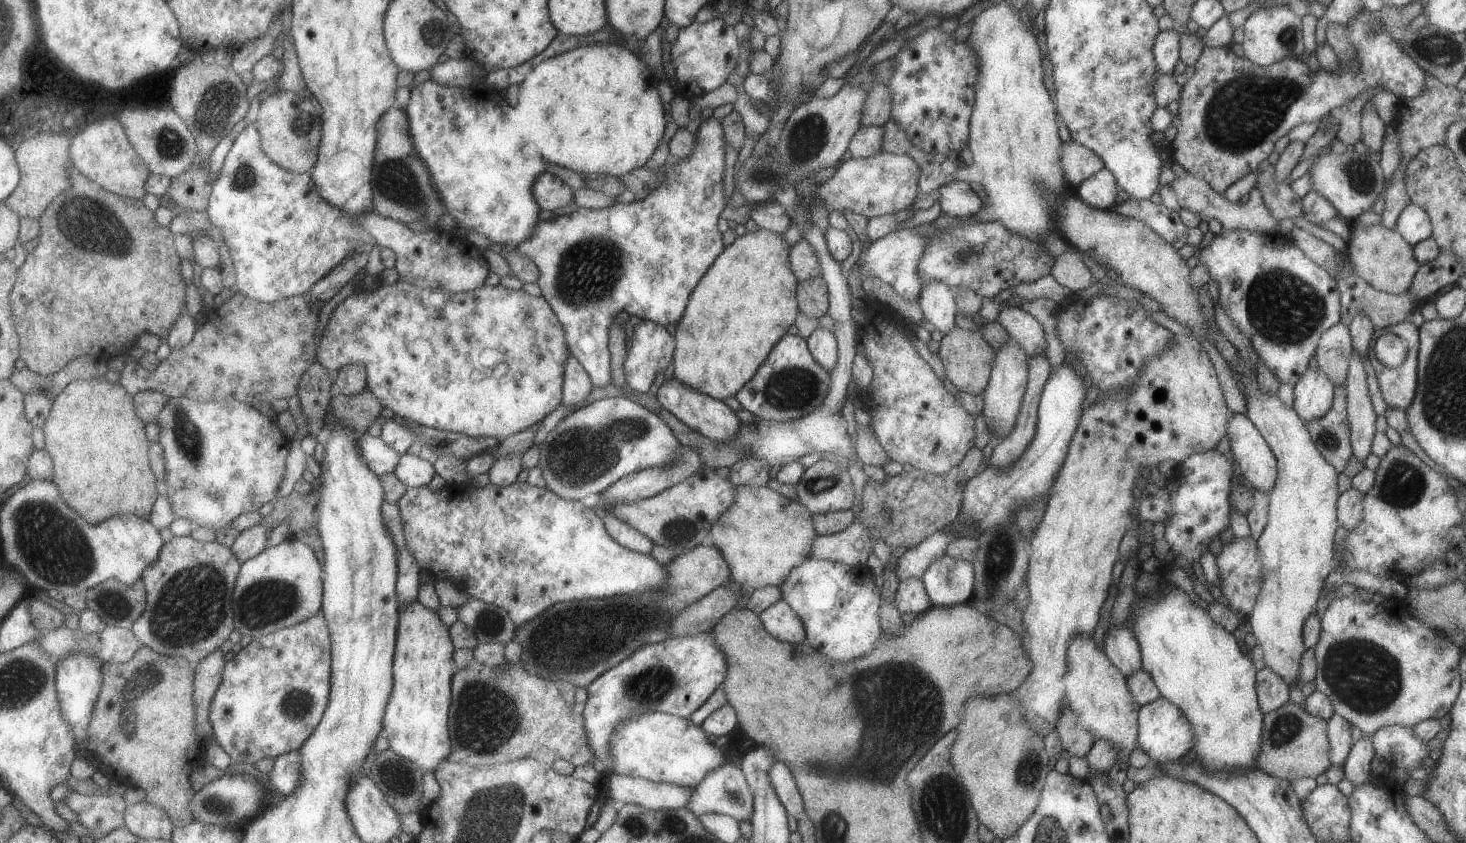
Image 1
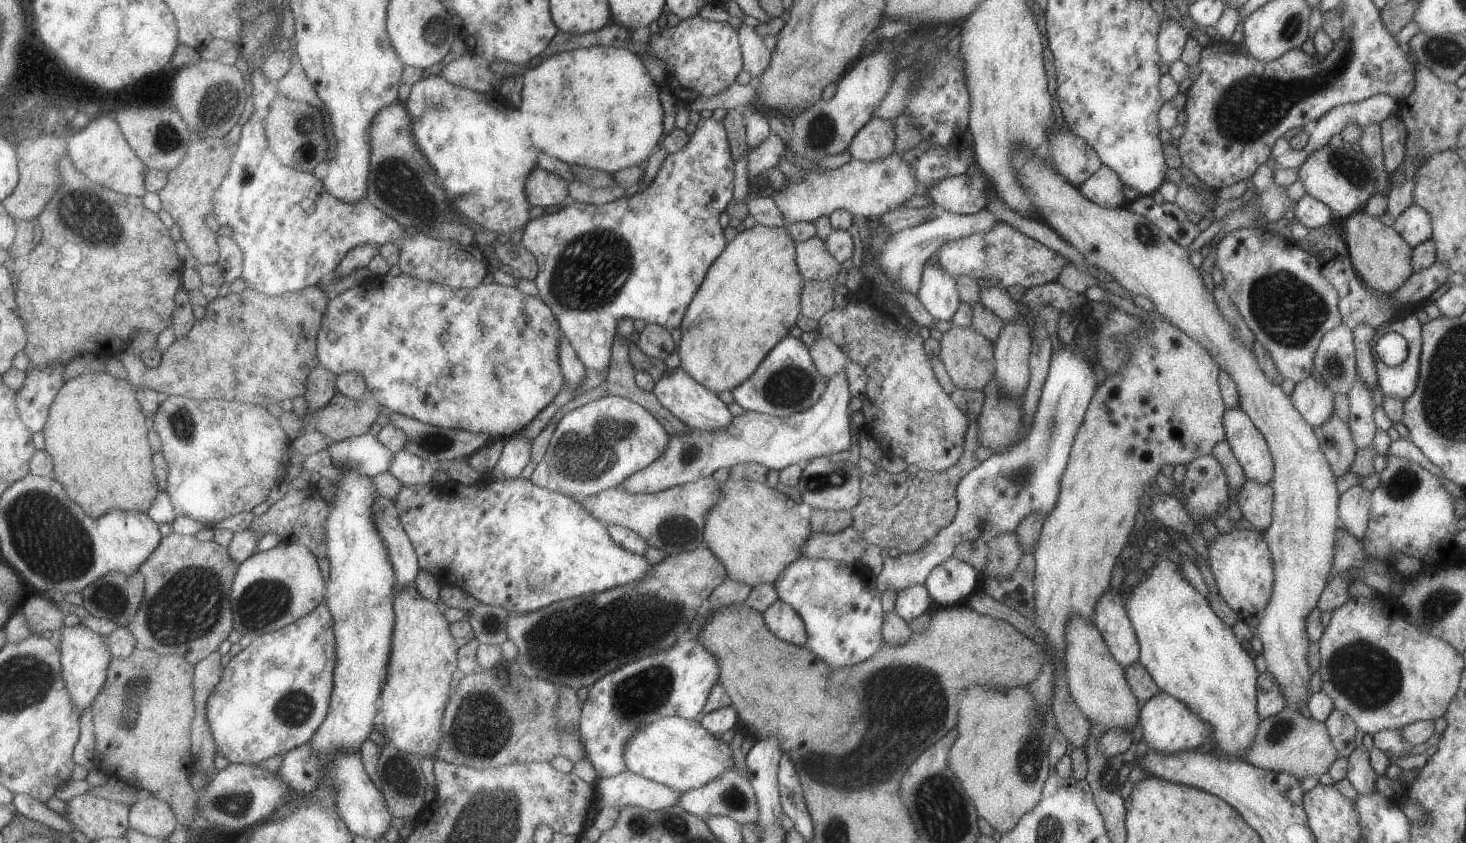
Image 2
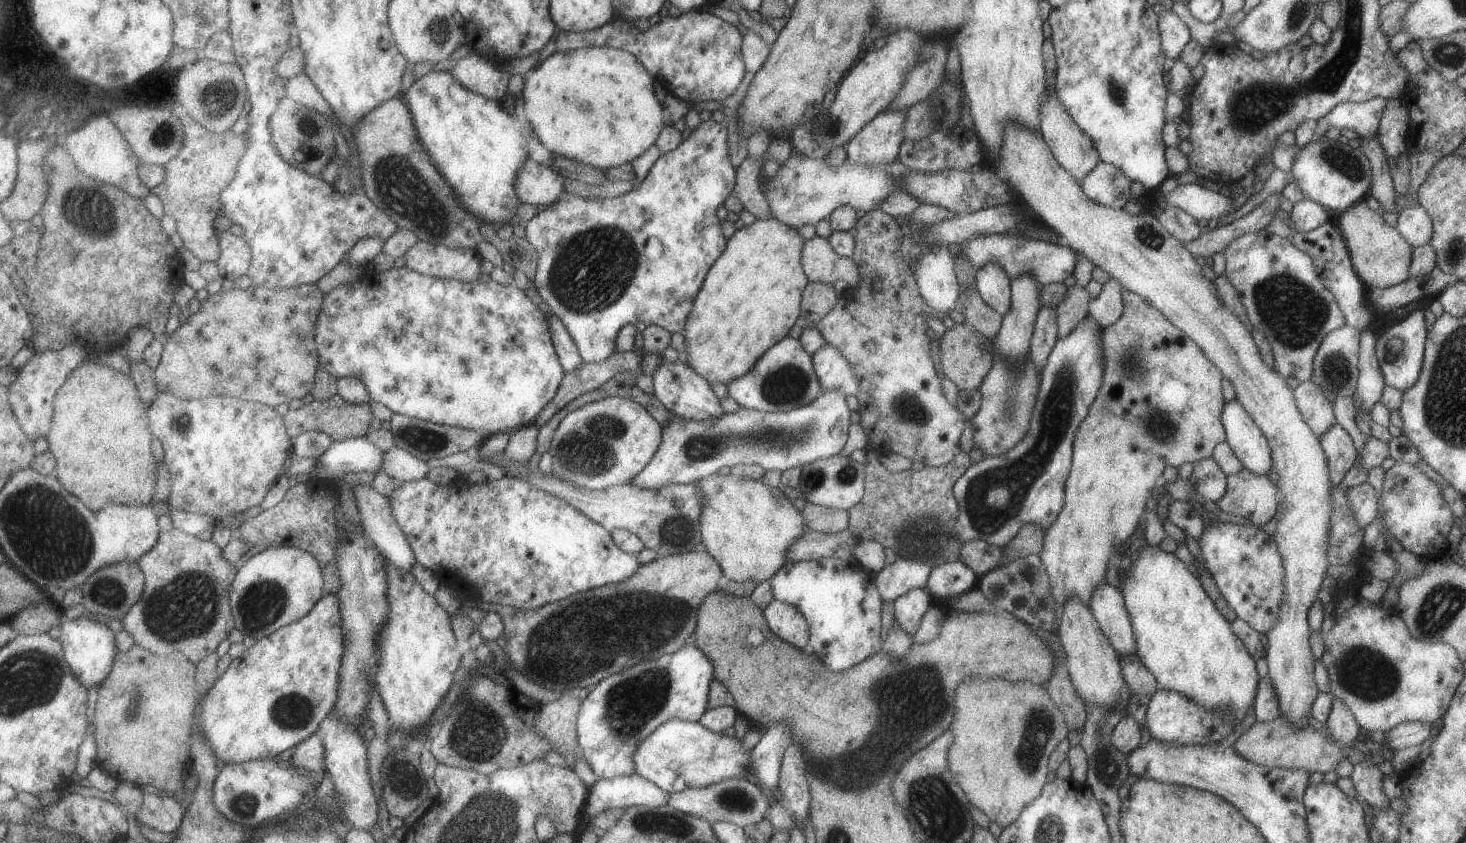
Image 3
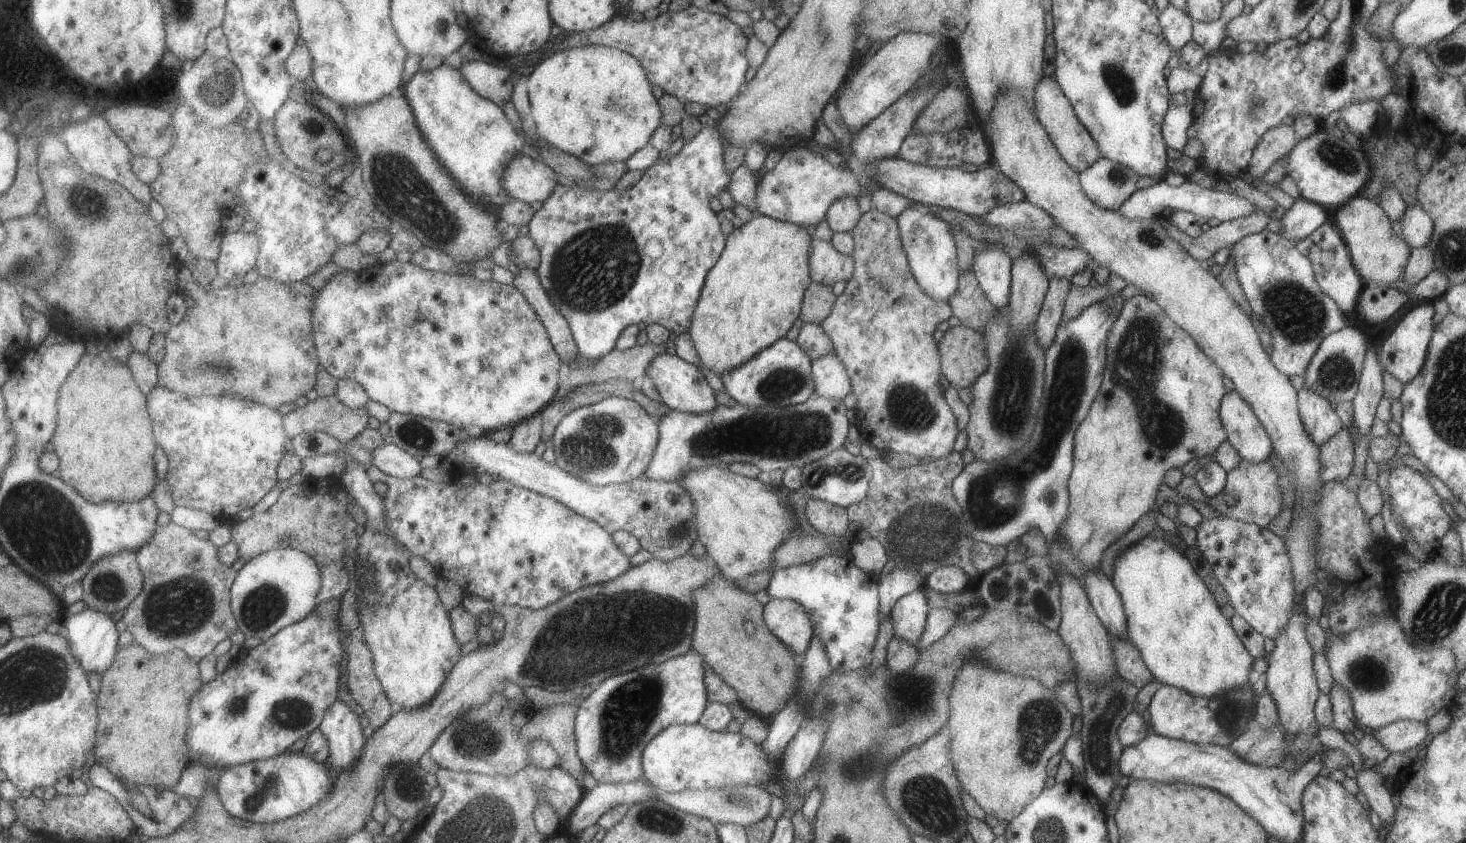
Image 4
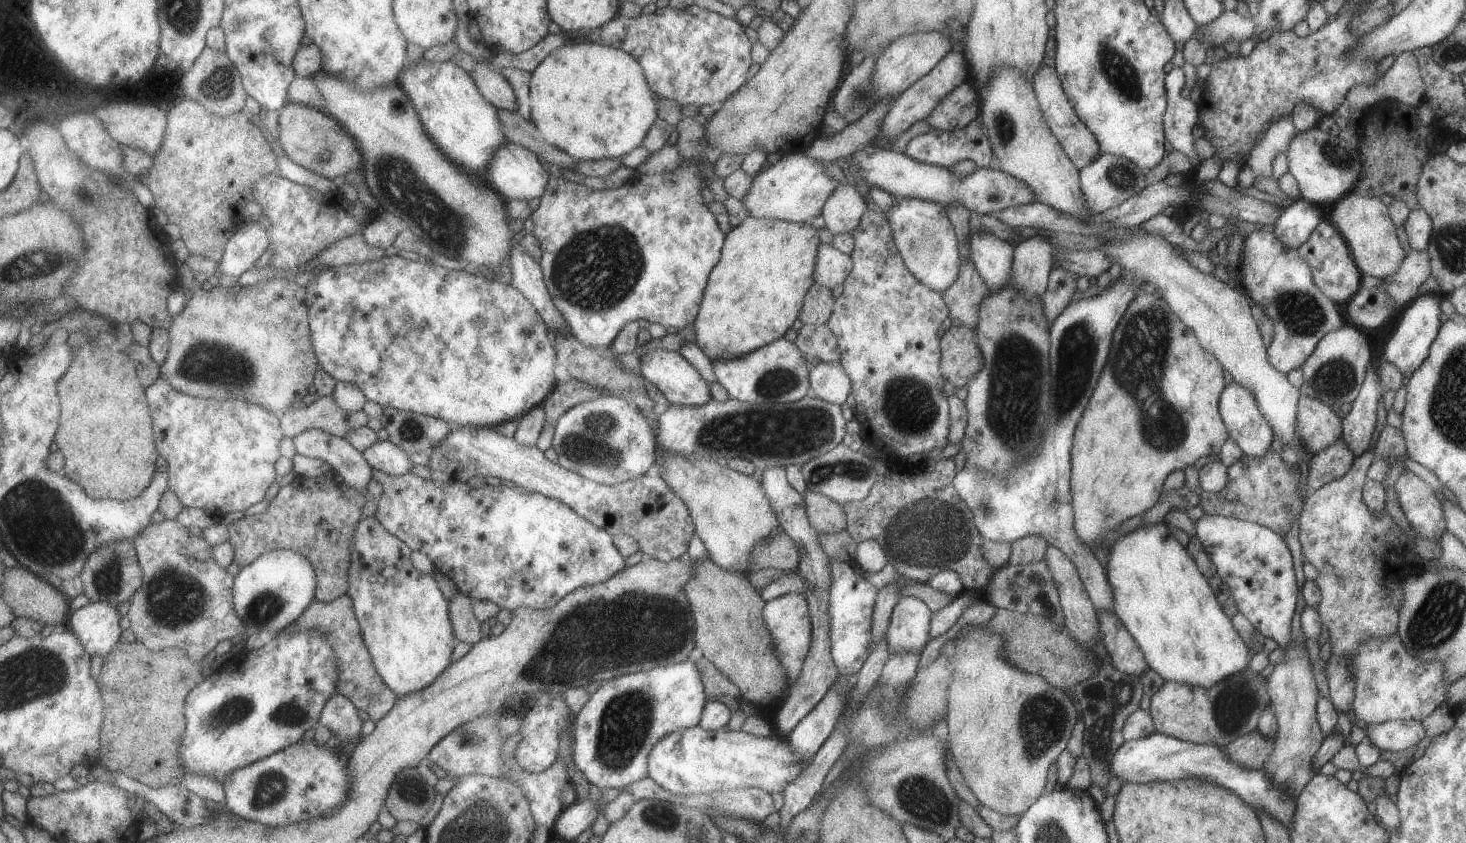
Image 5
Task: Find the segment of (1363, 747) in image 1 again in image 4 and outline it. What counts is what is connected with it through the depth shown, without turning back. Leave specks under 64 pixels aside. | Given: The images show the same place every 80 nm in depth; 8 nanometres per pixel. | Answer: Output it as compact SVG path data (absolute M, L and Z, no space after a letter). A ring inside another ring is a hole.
M1369 767L1357 771L1354 780L1358 790L1367 798L1369 808L1375 812L1381 823L1394 823L1396 808L1391 802L1391 795L1385 789L1384 777Z

